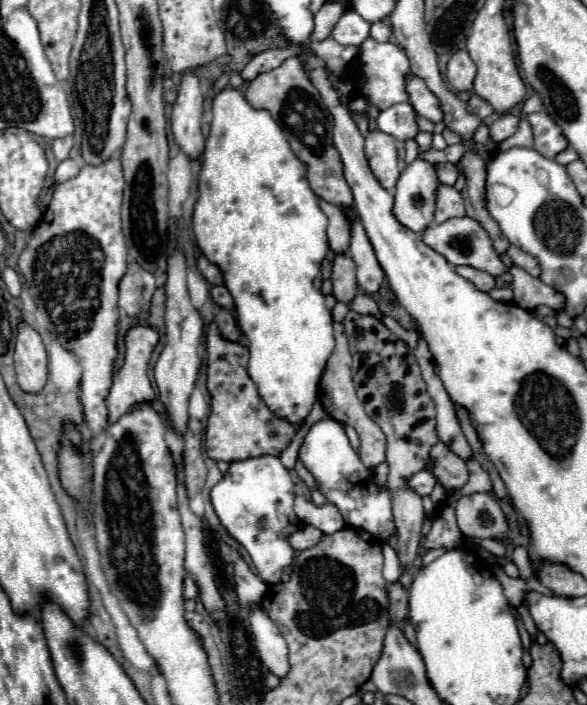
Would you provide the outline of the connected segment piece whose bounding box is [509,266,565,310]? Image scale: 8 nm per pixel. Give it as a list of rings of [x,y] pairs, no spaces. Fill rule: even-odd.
[[[511,266],[509,272],[513,274],[513,292],[515,292],[515,302],[525,308],[525,310],[533,310],[535,306],[549,306],[555,310],[561,310],[565,306],[565,296],[557,290],[553,290],[551,286],[543,284],[539,278],[533,278],[531,274],[527,274],[525,270]]]

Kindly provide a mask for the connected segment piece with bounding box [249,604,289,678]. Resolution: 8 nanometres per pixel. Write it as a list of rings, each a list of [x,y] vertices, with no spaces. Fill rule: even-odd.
[[[261,604],[253,606],[249,614],[250,634],[257,656],[277,678],[283,678],[289,672],[289,650],[285,638]]]

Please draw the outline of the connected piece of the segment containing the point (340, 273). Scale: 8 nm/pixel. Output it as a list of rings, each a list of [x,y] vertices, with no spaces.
[[[343,254],[335,256],[335,264],[333,264],[333,296],[343,302],[349,304],[353,302],[353,298],[357,296],[357,278],[355,278],[355,262]]]

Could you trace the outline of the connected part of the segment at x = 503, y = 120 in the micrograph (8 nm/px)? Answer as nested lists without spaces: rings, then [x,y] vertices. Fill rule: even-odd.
[[[503,114],[501,118],[497,118],[491,126],[489,126],[489,138],[493,142],[503,142],[505,138],[513,136],[515,130],[517,130],[517,124],[519,124],[519,118],[513,116],[513,114]]]

